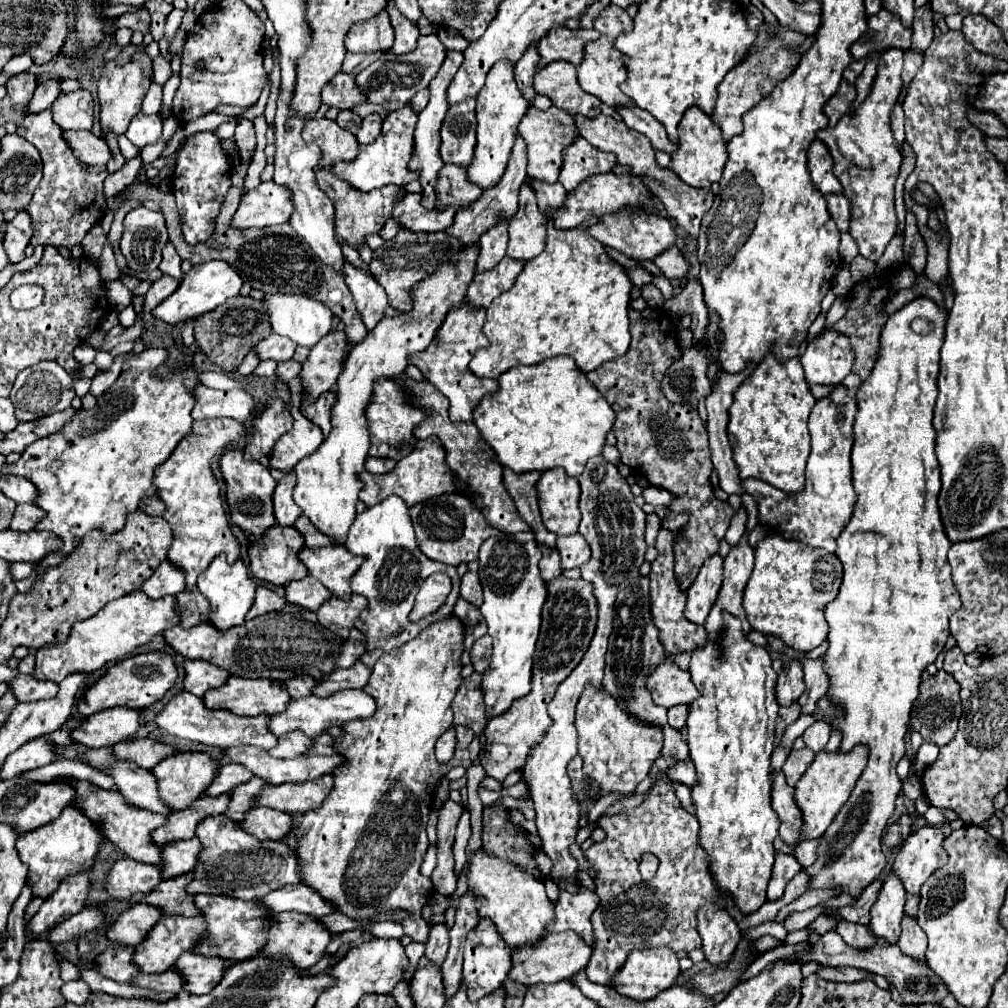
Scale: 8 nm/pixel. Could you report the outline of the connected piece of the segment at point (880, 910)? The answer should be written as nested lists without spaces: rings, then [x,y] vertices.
[[[890,869],[884,875],[878,899],[870,909],[872,915],[870,925],[876,937],[884,937],[892,945],[898,941],[904,903],[906,903],[906,891],[902,891],[902,883],[898,883],[898,875],[894,875],[894,871]]]

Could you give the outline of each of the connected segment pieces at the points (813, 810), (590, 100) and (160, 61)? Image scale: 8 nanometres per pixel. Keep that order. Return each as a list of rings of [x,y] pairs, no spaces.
[[[854,747],[854,751],[848,751],[848,753],[844,753],[840,749],[836,749],[832,753],[820,751],[816,755],[816,759],[808,767],[808,771],[796,783],[796,795],[794,795],[798,807],[804,813],[804,827],[802,827],[804,839],[820,837],[828,829],[832,819],[838,815],[842,805],[848,801],[864,767],[866,767],[866,747]]]
[[[550,63],[534,75],[534,89],[552,99],[558,109],[564,109],[570,115],[582,113],[586,117],[596,117],[602,101],[578,85],[576,67],[570,63]]]
[[[158,55],[154,59],[154,83],[164,85],[168,79],[172,77],[172,69],[170,69],[170,61],[162,55]]]

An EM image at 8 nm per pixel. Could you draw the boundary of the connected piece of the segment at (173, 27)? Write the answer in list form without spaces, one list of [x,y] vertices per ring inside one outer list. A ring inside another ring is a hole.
[[[174,9],[168,15],[164,30],[164,37],[166,37],[166,40],[168,41],[169,45],[171,44],[185,13],[186,10]]]

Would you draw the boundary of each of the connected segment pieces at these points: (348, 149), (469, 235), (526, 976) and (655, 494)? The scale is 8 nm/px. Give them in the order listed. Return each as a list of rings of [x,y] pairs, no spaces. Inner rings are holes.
[[[306,119],[302,137],[306,141],[314,141],[322,149],[322,159],[318,167],[330,167],[338,161],[352,161],[358,155],[358,139],[354,133],[338,127],[336,121],[330,119]]]
[[[518,137],[502,179],[494,187],[486,189],[478,201],[470,203],[470,207],[458,209],[458,213],[454,217],[454,223],[446,229],[446,233],[458,237],[462,243],[468,245],[468,243],[476,243],[480,239],[480,235],[486,233],[496,223],[500,223],[500,221],[510,223],[510,219],[518,211],[518,189],[524,181],[526,181],[526,143],[522,141],[522,137]]]
[[[550,933],[542,939],[542,943],[534,947],[520,947],[518,951],[512,953],[512,971],[508,973],[510,979],[524,983],[524,985],[540,985],[540,983],[558,983],[562,979],[568,979],[582,971],[592,955],[592,947],[584,943],[584,939],[574,933]]]
[[[653,485],[646,488],[643,491],[642,496],[644,497],[646,503],[652,504],[655,507],[658,505],[669,506],[675,499],[675,496],[672,493]]]

